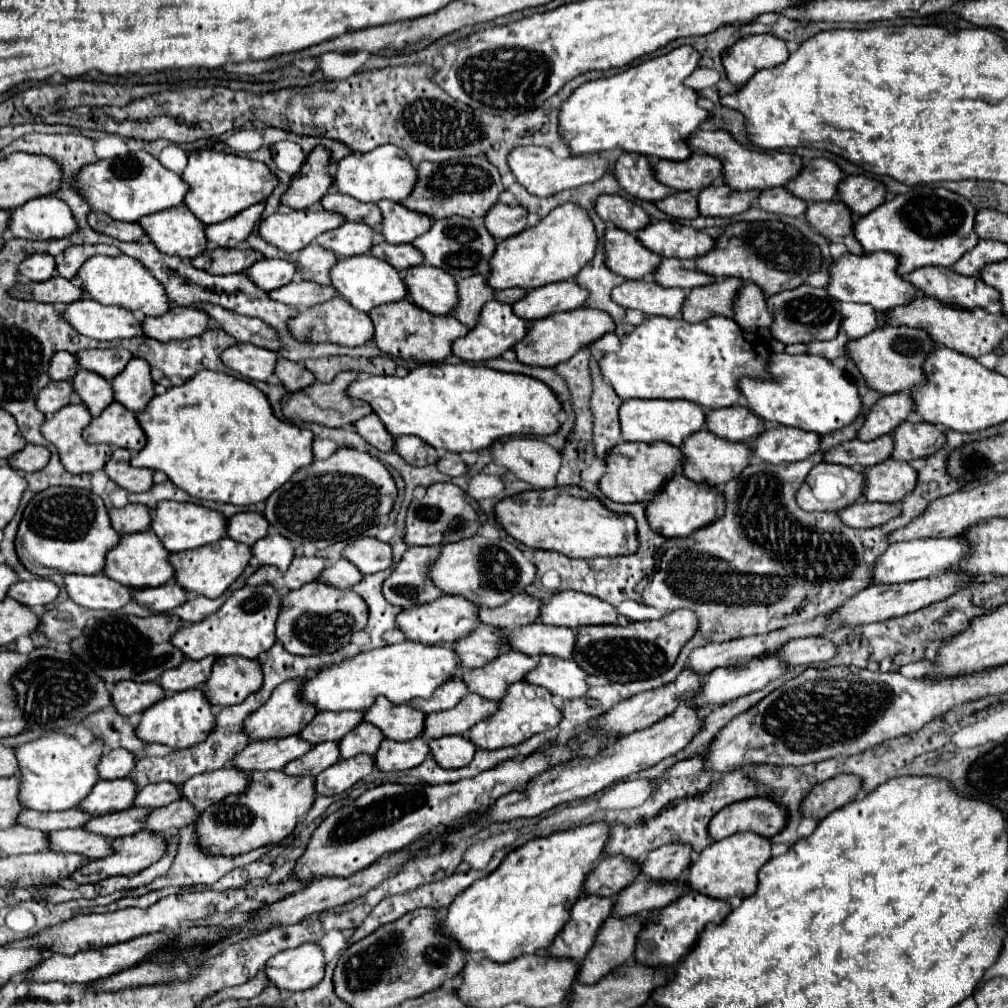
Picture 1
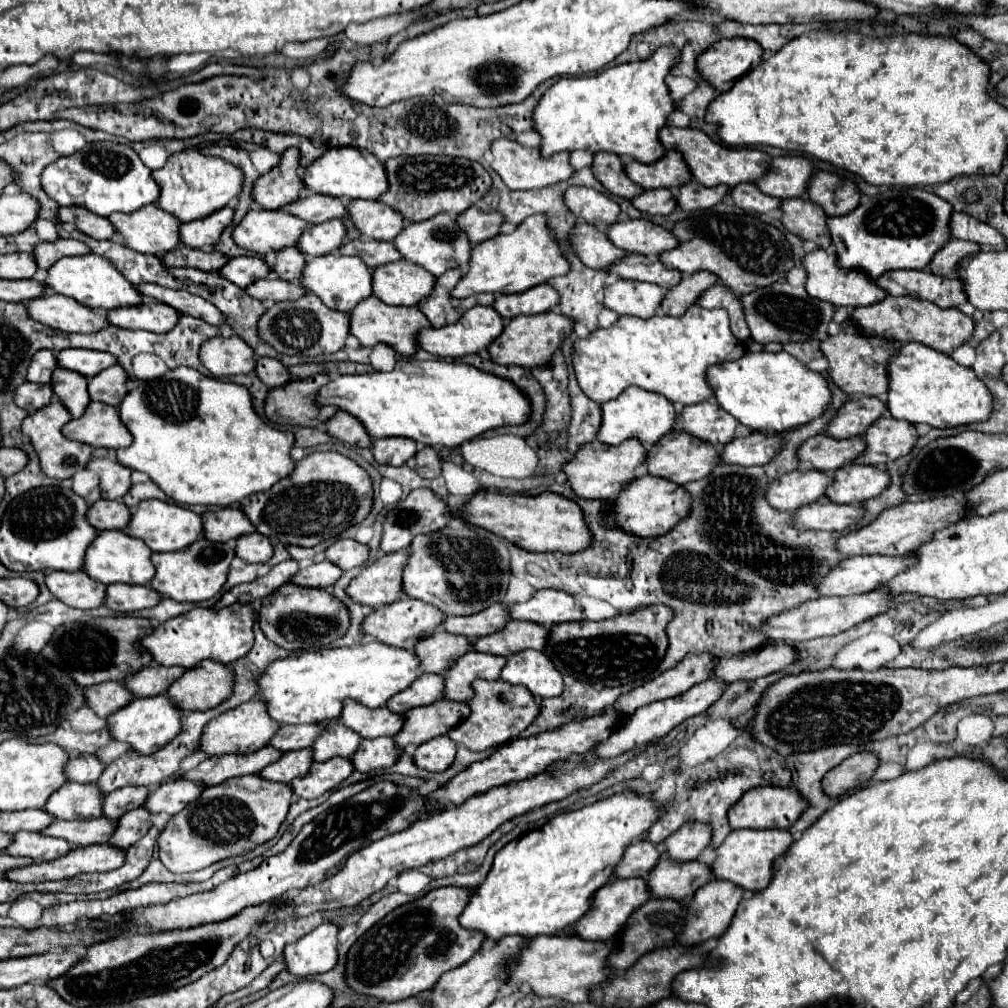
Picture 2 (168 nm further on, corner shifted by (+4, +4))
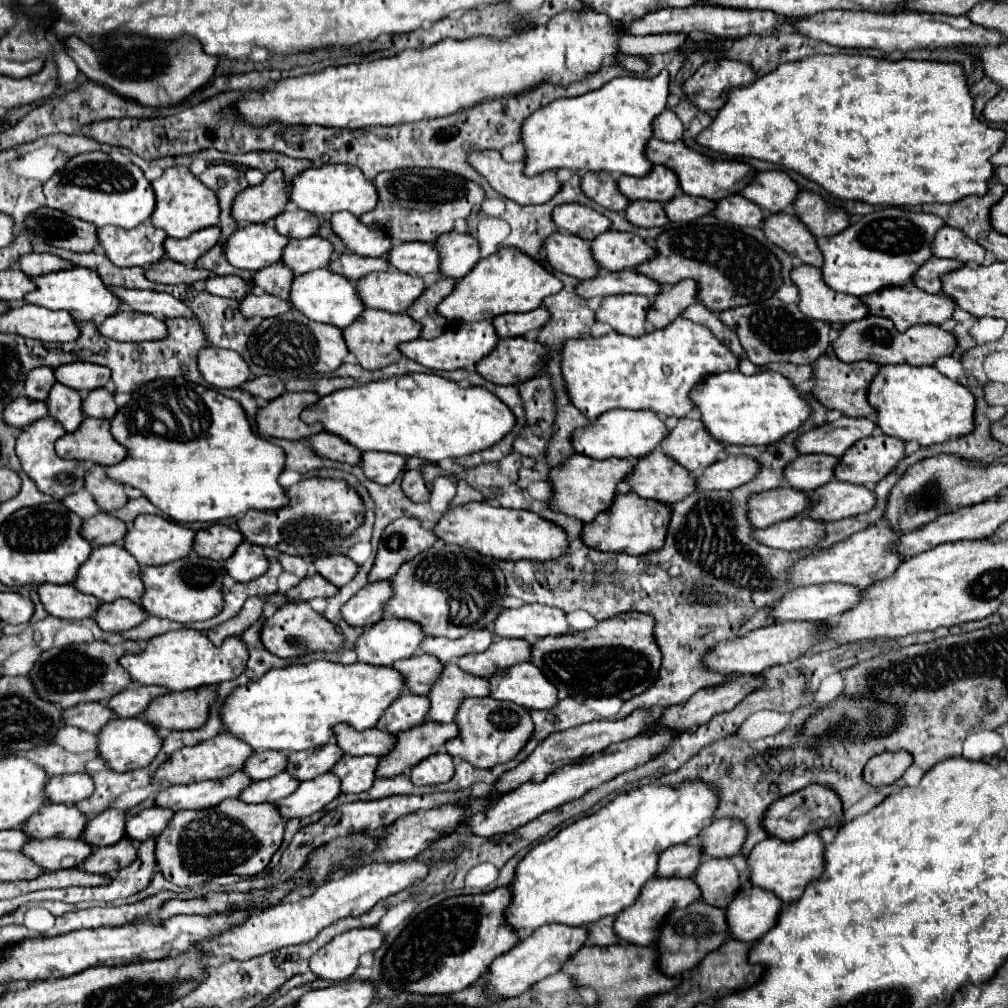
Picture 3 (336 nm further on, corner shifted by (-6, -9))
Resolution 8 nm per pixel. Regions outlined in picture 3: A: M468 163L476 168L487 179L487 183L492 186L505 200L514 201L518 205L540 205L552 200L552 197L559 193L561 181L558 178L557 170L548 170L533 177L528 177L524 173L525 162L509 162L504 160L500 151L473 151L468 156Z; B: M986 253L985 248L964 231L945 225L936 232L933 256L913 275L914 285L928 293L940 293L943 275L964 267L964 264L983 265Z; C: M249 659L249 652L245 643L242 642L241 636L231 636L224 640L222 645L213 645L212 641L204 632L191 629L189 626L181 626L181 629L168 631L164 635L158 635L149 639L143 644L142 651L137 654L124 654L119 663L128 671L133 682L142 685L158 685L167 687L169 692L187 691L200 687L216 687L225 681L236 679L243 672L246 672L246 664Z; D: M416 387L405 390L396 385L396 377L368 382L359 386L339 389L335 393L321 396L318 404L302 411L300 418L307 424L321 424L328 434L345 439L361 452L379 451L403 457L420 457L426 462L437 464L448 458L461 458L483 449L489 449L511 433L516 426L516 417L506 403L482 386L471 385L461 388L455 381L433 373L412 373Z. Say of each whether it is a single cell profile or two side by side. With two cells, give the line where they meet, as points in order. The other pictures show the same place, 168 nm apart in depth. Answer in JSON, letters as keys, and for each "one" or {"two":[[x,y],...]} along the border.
{"A":"one","B":{"two":[[933,256],[956,258],[964,263]]},"C":"one","D":"one"}

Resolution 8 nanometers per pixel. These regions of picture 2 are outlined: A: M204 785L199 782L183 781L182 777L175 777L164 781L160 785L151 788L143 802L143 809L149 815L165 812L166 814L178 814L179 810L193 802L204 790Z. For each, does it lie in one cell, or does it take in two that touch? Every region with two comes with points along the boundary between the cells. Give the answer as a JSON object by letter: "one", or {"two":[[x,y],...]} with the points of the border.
{"A":"one"}

